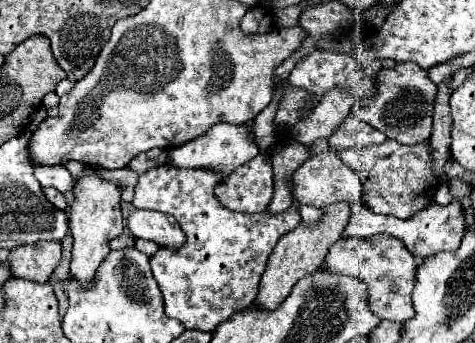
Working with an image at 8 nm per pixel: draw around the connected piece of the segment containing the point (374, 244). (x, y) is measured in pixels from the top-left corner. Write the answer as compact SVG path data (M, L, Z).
M377 234L373 238L341 238L329 248L325 266L331 272L349 274L363 280L369 290L369 308L381 320L405 322L409 316L413 316L411 292L413 270L417 268L417 262L399 238L389 234Z

